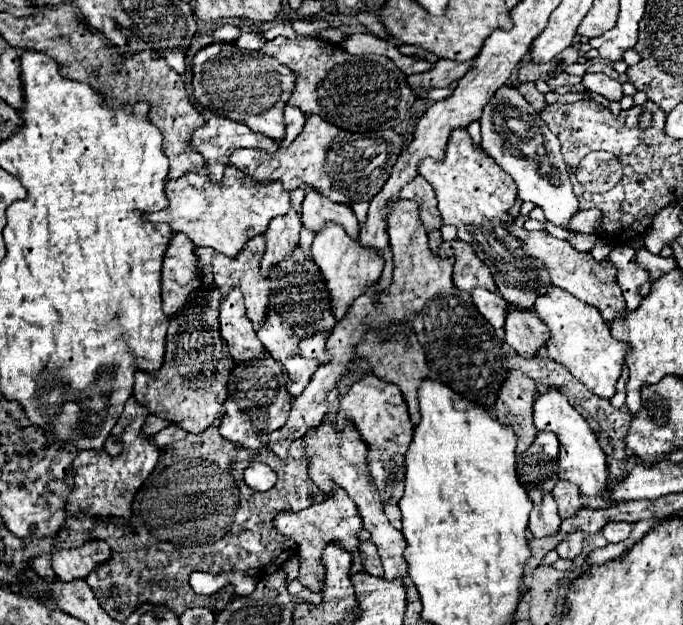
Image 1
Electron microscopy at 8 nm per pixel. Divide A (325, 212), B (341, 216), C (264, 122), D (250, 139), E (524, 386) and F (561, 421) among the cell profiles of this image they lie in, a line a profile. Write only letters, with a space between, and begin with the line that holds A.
A B
C
D
E
F

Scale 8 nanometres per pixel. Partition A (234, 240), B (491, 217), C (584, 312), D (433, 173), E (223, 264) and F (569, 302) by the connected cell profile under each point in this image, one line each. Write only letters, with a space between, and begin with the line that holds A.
A
B D
C F
E

